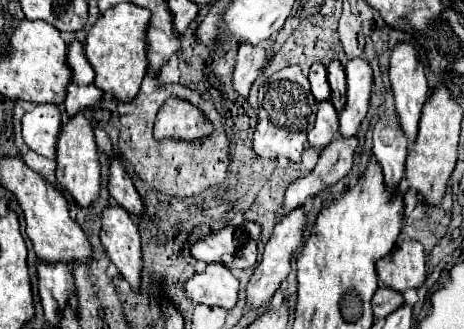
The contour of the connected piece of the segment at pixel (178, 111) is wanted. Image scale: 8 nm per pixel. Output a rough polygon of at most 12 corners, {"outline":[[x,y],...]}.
{"outline":[[169,96],[155,118],[157,140],[197,142],[213,124],[197,106]]}

